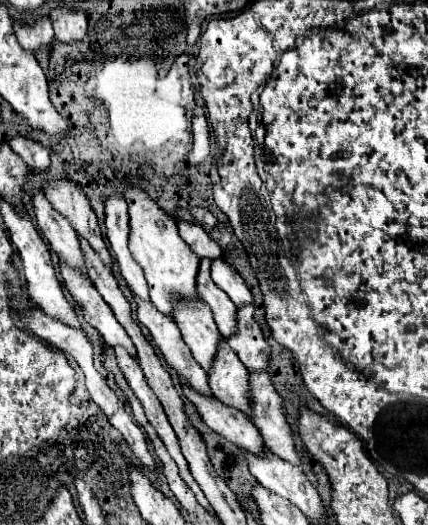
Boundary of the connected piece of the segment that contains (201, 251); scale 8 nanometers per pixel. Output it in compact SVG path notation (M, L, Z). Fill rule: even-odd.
M178 222L178 230L182 240L190 246L190 250L202 260L202 258L210 258L212 262L222 258L222 250L220 246L204 232L202 226L198 224L190 224L190 222Z

